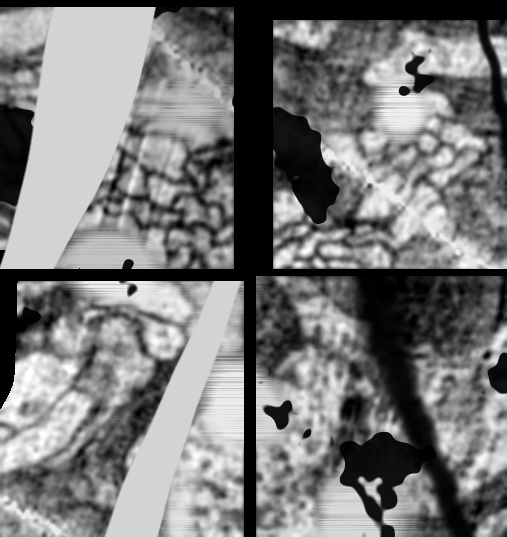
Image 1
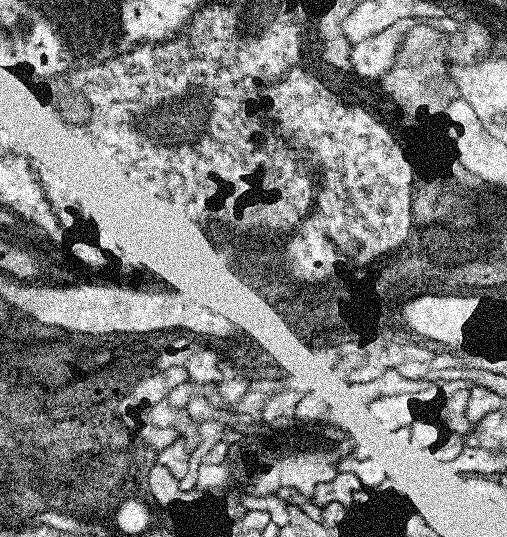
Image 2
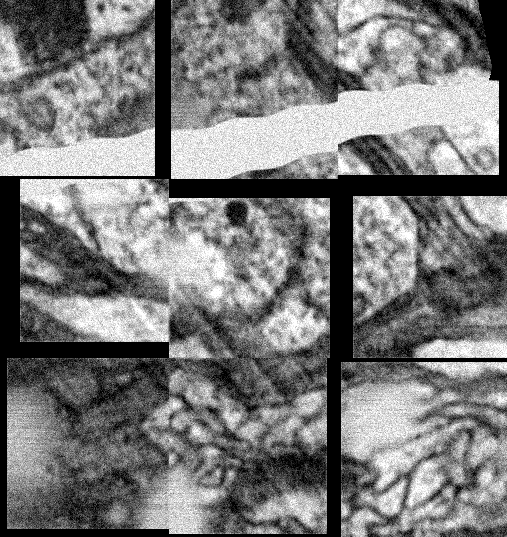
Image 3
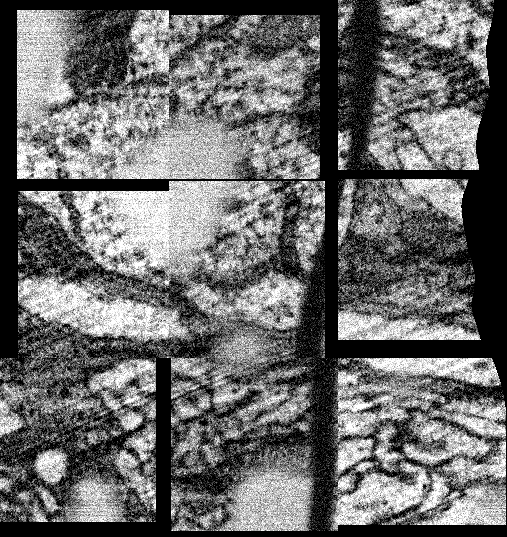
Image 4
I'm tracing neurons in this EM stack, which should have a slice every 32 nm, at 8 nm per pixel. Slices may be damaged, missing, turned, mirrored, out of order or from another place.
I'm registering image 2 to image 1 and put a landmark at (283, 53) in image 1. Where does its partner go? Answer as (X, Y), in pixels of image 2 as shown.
(334, 284)

